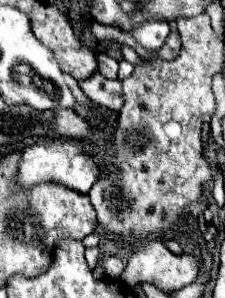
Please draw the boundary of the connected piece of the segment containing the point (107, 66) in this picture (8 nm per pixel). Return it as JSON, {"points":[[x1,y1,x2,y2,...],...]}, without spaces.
{"points":[[100,53,100,55,98,55,98,71,100,71,106,79,116,79,116,75,118,75,118,61,112,59,112,57,106,55,106,53]]}

